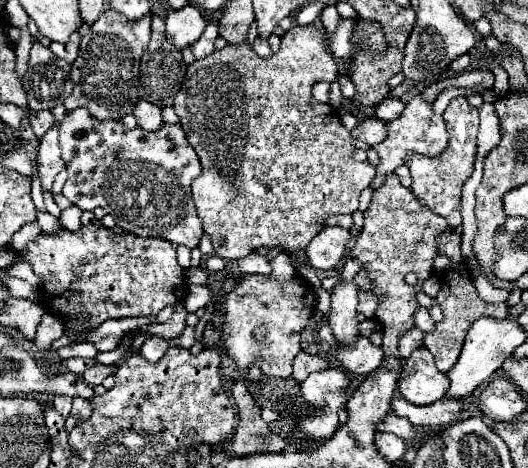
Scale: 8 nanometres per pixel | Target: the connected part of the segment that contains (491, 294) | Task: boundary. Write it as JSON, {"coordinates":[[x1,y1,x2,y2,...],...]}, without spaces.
{"coordinates":[[475,275,473,283,475,283,475,289,479,293,479,299,483,299,485,303,503,303,509,297,509,291,493,287,483,275]]}

